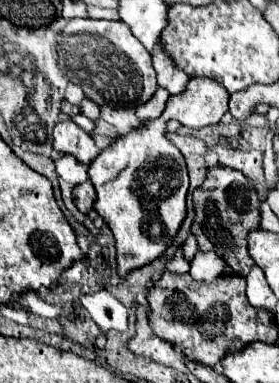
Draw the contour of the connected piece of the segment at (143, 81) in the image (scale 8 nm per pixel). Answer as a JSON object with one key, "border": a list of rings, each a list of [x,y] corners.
{"border":[[[71,19],[57,35],[59,69],[63,75],[81,85],[87,99],[97,105],[135,109],[151,99],[157,91],[151,53],[133,39],[133,33],[121,21]]]}

